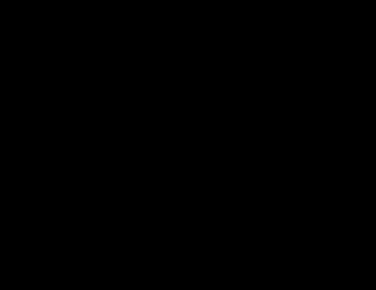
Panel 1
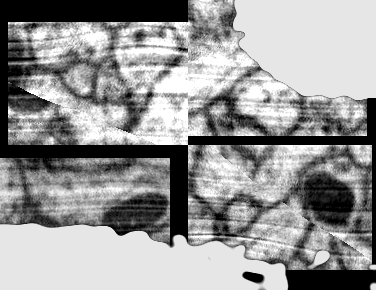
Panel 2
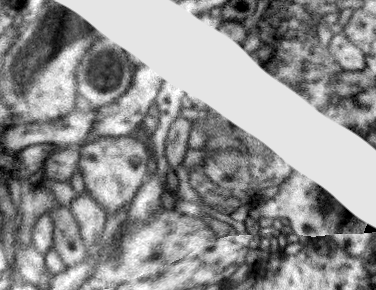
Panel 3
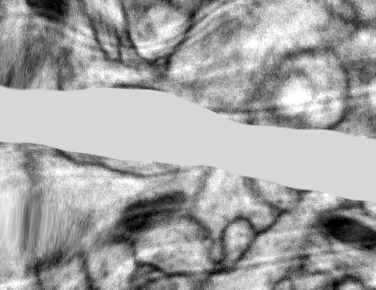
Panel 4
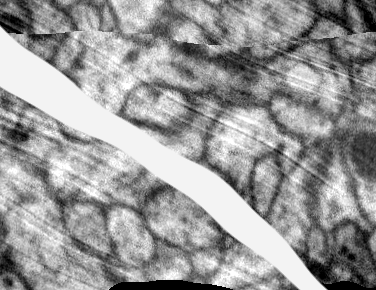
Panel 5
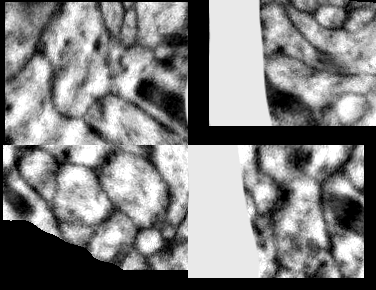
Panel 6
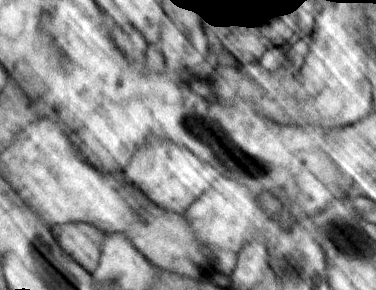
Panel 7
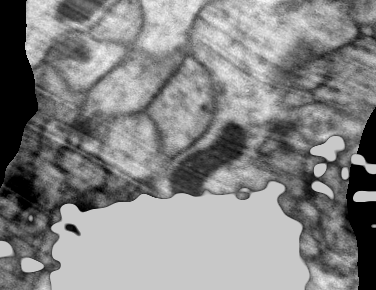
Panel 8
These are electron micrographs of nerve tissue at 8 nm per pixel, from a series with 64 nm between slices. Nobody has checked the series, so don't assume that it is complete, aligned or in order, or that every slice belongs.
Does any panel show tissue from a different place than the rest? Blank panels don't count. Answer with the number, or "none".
3

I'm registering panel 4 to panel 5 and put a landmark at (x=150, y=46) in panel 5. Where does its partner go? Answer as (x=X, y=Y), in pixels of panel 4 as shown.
(x=130, y=62)

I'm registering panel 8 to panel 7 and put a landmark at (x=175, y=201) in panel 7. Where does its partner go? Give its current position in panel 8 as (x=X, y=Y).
(x=161, y=106)

